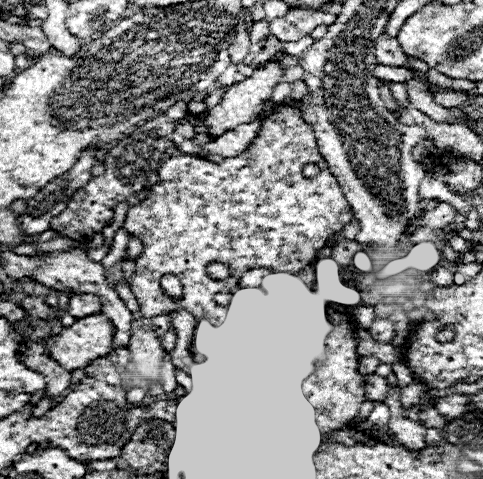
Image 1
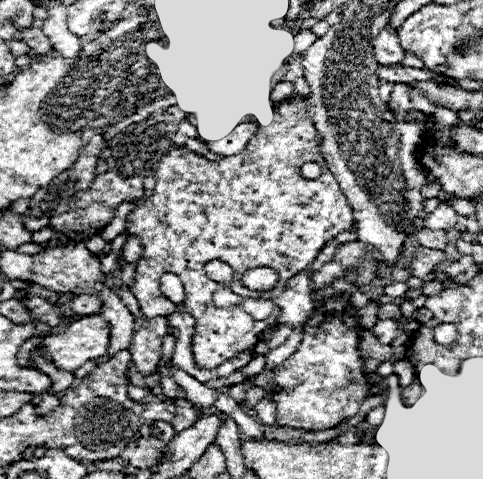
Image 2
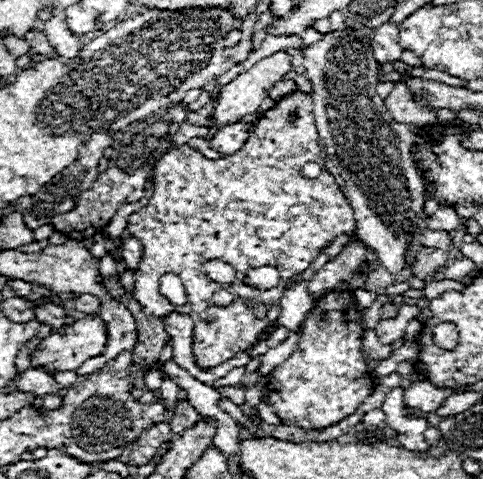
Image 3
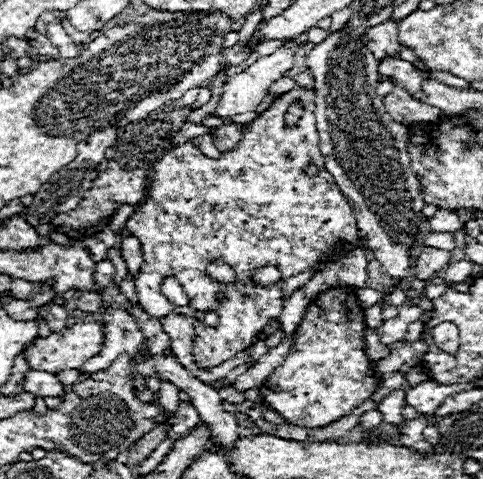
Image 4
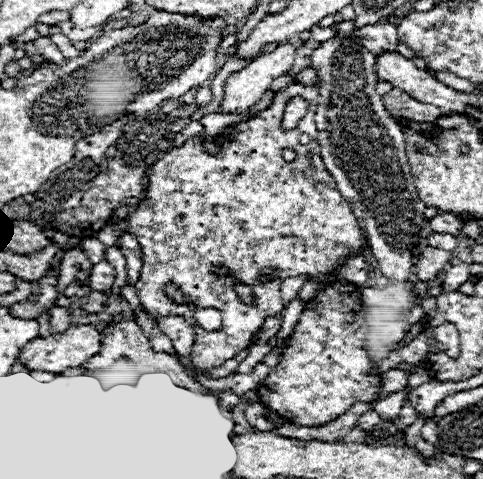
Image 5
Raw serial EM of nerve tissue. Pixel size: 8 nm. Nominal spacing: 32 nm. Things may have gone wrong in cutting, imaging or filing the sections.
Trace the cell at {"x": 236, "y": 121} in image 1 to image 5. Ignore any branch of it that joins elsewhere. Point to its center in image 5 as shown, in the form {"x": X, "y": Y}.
{"x": 244, "y": 89}

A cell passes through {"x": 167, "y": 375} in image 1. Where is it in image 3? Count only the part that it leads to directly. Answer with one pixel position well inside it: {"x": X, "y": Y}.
{"x": 169, "y": 390}

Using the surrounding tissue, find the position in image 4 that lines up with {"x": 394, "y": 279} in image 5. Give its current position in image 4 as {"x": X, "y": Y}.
{"x": 394, "y": 279}

